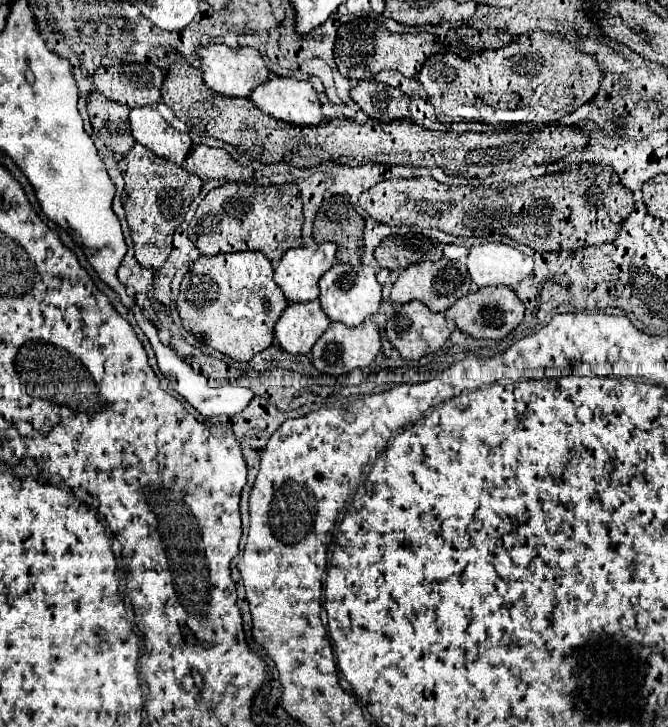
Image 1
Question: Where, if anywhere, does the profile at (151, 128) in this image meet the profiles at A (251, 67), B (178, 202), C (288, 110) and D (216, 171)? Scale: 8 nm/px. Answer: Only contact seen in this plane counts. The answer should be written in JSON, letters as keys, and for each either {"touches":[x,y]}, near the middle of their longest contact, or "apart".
{"A":"apart","B":{"touches":[157,155]},"C":"apart","D":{"touches":[187,155]}}

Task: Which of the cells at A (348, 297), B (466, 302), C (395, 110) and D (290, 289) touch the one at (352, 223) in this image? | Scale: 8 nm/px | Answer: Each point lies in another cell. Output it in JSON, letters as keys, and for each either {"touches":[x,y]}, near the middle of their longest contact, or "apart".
{"A":{"touches":[346,262]},"B":"apart","C":"apart","D":{"touches":[331,242]}}

